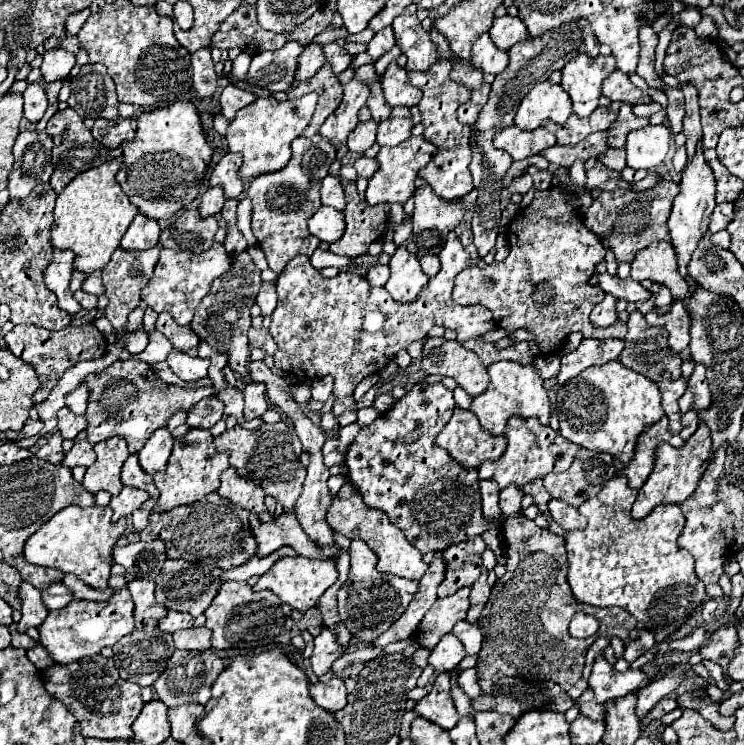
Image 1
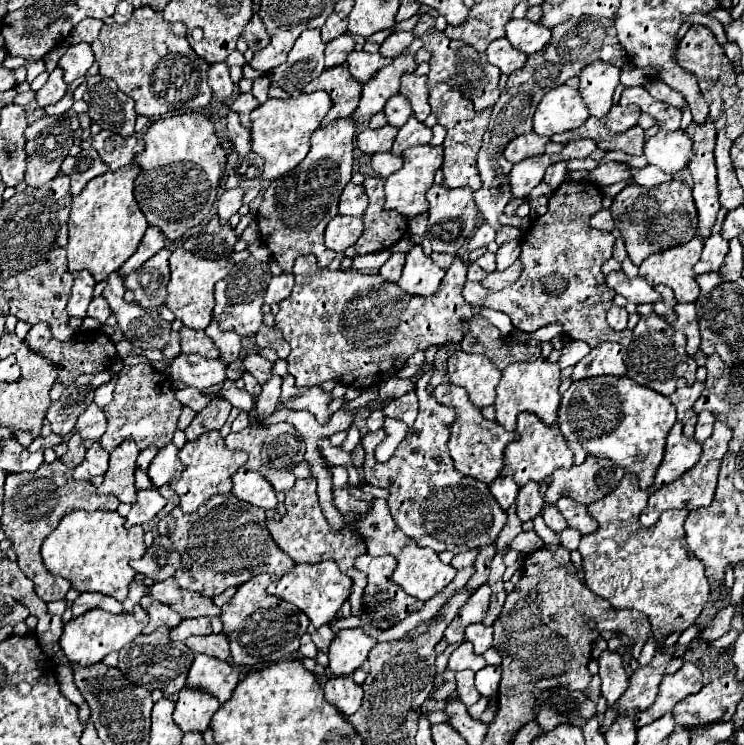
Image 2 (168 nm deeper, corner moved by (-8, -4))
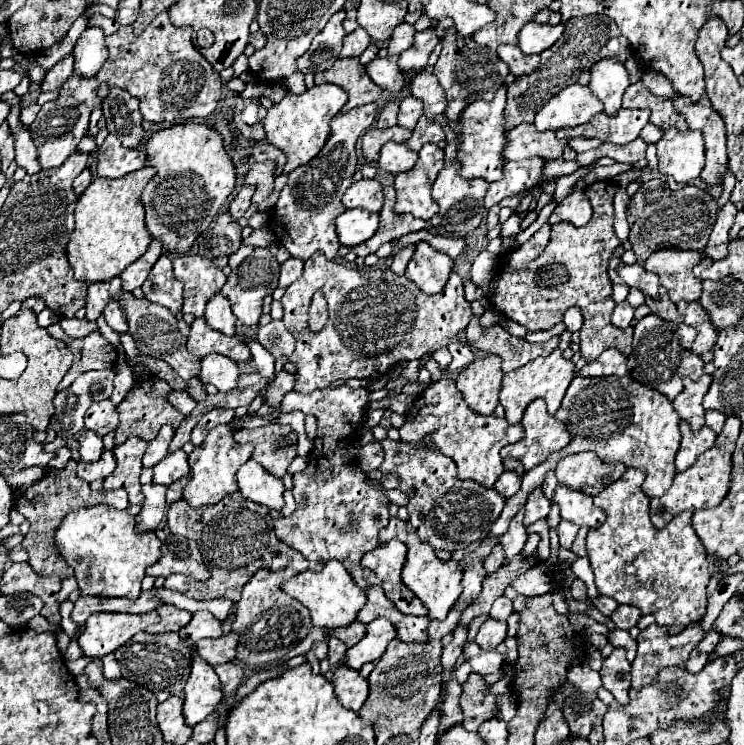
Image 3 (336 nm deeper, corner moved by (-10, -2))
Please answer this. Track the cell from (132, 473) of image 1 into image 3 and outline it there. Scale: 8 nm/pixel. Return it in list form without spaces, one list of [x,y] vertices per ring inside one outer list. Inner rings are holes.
[[[166,425],[160,429],[156,439],[150,441],[148,451],[144,453],[144,459],[142,459],[144,467],[154,467],[158,461],[162,461],[162,457],[168,453],[168,443],[172,441],[172,437],[174,437],[174,427]]]

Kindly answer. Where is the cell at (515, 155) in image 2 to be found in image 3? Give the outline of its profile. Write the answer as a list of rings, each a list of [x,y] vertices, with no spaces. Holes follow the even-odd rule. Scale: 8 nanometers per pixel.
[[[522,123],[508,131],[508,147],[504,157],[508,161],[518,161],[524,157],[540,157],[544,161],[562,157],[564,141],[556,137],[554,131],[538,131],[534,125]]]

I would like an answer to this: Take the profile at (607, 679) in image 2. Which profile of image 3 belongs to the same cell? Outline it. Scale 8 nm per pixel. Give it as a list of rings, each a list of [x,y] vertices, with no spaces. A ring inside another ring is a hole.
[[[622,647],[615,648],[600,669],[602,686],[606,687],[616,701],[628,703],[630,701],[630,661],[626,658],[626,651]]]

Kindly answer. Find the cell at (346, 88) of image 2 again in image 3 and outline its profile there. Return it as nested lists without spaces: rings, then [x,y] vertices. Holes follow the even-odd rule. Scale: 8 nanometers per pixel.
[[[338,59],[330,69],[318,71],[314,75],[314,83],[336,83],[346,89],[348,103],[342,109],[344,113],[362,103],[376,101],[382,93],[382,89],[374,81],[370,81],[360,59]]]

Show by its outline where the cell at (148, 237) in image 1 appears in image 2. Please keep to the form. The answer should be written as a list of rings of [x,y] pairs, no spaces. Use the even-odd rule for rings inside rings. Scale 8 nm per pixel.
[[[148,227],[146,233],[144,233],[144,237],[142,237],[142,241],[140,241],[140,245],[138,245],[138,249],[136,249],[136,253],[120,267],[118,273],[126,275],[126,273],[134,271],[144,261],[148,261],[152,255],[156,255],[162,247],[164,247],[164,235],[162,235],[162,231],[158,227]]]

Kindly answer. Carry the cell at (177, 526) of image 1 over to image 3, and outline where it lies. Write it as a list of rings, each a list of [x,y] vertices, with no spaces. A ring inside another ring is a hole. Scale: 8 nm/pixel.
[[[240,491],[232,493],[230,497],[224,497],[224,501],[220,501],[214,507],[210,505],[206,509],[194,509],[184,499],[180,499],[170,505],[166,517],[168,517],[168,527],[172,533],[198,541],[202,553],[206,553],[206,565],[210,565],[212,577],[210,581],[200,583],[186,575],[170,575],[164,583],[164,589],[178,591],[196,601],[212,601],[218,597],[240,601],[242,587],[260,567],[266,567],[270,571],[280,571],[280,569],[306,571],[308,569],[308,561],[304,559],[304,555],[280,543],[278,537],[274,535],[270,511],[258,503],[244,499]]]

